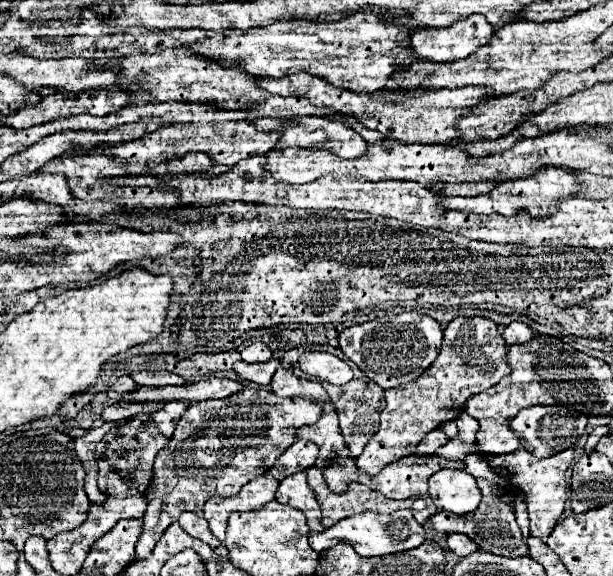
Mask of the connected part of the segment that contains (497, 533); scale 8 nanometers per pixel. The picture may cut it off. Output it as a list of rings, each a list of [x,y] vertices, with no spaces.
[[[478,478],[478,486],[482,490],[482,502],[480,506],[464,516],[452,514],[452,512],[438,512],[430,518],[432,526],[440,532],[452,534],[452,532],[460,532],[470,536],[482,550],[490,552],[490,554],[500,554],[500,556],[510,556],[510,558],[518,558],[518,556],[528,556],[528,544],[522,538],[522,532],[514,520],[514,508],[510,508],[510,492],[494,482],[488,482],[484,478]]]

